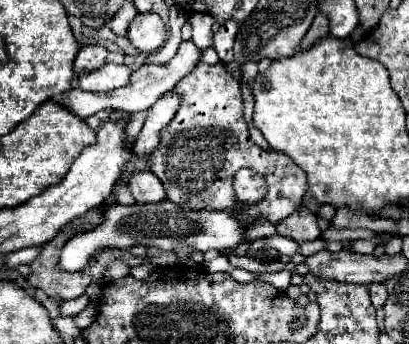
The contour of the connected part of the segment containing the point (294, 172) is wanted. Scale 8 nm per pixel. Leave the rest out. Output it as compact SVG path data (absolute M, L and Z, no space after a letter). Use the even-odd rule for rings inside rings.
M201 61L185 79L177 83L173 91L181 95L181 107L171 123L161 129L161 141L151 153L149 165L149 171L161 179L171 203L193 211L233 211L239 213L245 223L255 223L263 217L267 217L271 223L279 223L301 205L301 199L307 193L305 171L301 171L301 167L295 165L287 155L279 151L263 151L251 141L247 123L243 119L243 97L239 83L225 71L223 63L207 65ZM215 129L221 129L221 139L209 139L213 137L211 133L215 133ZM241 167L249 167L267 179L269 193L257 205L243 207L235 201L231 185L233 175Z

